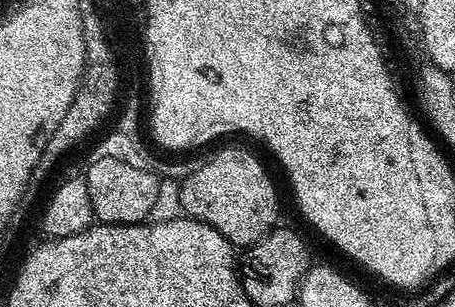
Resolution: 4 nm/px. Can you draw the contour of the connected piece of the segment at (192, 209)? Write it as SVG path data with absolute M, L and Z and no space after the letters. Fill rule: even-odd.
M229 145L205 157L197 171L180 182L180 212L207 223L235 247L248 247L278 224L277 189L265 165L249 149Z

